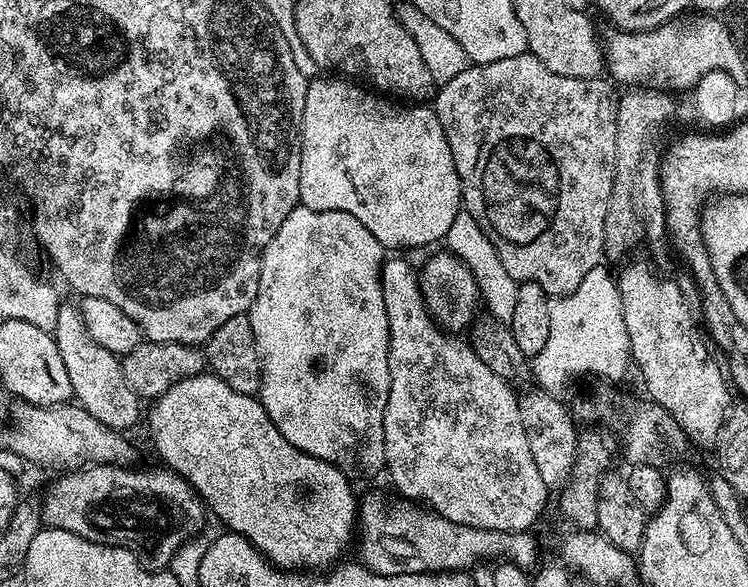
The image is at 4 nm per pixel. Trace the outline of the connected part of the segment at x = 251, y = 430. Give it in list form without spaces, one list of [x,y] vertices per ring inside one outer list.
[[[201,374],[191,376],[174,386],[170,386],[170,390],[166,390],[162,395],[151,401],[149,408],[152,409],[149,412],[147,409],[146,412],[148,432],[152,435],[152,444],[156,447],[157,454],[164,459],[161,461],[172,471],[177,472],[198,493],[200,499],[204,501],[205,509],[211,515],[213,512],[225,524],[223,527],[227,531],[236,532],[242,538],[249,540],[277,568],[285,570],[324,570],[329,566],[335,565],[343,557],[340,555],[343,554],[344,547],[351,540],[353,543],[354,533],[358,528],[358,496],[352,493],[353,481],[338,466],[334,466],[330,462],[322,462],[320,458],[314,458],[310,454],[298,450],[290,442],[286,442],[286,438],[282,438],[282,434],[274,426],[274,422],[270,422],[266,410],[261,406],[256,396],[242,394],[238,390],[226,386],[226,382],[222,382],[211,374]]]

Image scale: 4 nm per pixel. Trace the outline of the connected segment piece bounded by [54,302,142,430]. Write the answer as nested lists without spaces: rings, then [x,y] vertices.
[[[68,302],[61,303],[54,329],[58,354],[62,354],[62,362],[66,366],[66,374],[70,374],[70,386],[75,403],[85,408],[102,426],[113,430],[128,430],[142,418],[142,401],[139,396],[126,386],[126,378],[122,378],[120,357],[110,350],[98,346],[94,338],[88,336],[84,318],[79,307]]]

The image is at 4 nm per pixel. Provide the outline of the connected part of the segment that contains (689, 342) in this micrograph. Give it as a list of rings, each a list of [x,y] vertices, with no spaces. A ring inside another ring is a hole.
[[[627,264],[618,272],[622,318],[630,338],[634,368],[640,371],[648,391],[647,399],[663,408],[675,423],[677,420],[694,443],[715,445],[730,411],[729,377],[712,357],[713,349],[674,279],[665,278],[648,264],[649,269],[644,264]]]

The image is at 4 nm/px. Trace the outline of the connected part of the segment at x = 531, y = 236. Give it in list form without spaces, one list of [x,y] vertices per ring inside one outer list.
[[[526,51],[514,58],[502,58],[502,62],[489,64],[472,64],[462,74],[454,74],[450,82],[439,85],[434,92],[434,111],[438,122],[442,122],[442,130],[446,134],[446,142],[450,142],[450,154],[454,158],[454,170],[458,170],[460,179],[460,195],[465,213],[490,238],[494,250],[498,250],[498,258],[502,258],[502,266],[510,273],[510,278],[518,282],[534,282],[542,286],[549,298],[565,296],[578,290],[578,282],[590,274],[590,270],[601,267],[604,255],[604,231],[606,230],[606,205],[610,203],[610,186],[614,178],[614,134],[618,110],[616,102],[618,92],[607,79],[566,78],[562,74],[554,74],[537,56]]]

